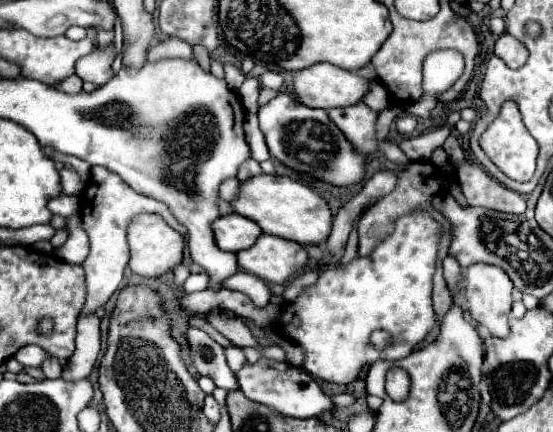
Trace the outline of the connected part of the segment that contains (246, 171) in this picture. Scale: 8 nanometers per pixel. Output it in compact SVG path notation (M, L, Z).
M248 159L248 161L244 161L244 163L242 163L242 167L240 167L240 171L238 171L238 181L240 181L240 183L244 183L244 181L248 181L250 177L260 175L260 173L262 173L260 163L258 163L258 161L254 161L254 159Z

